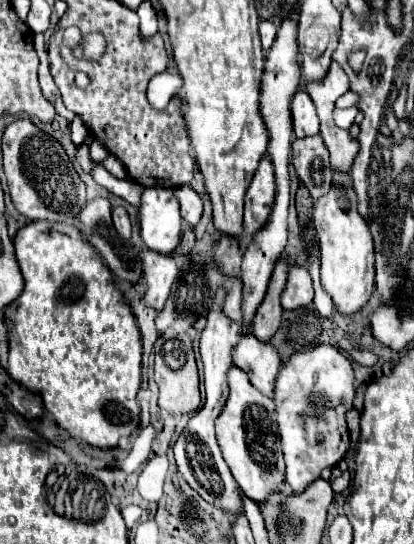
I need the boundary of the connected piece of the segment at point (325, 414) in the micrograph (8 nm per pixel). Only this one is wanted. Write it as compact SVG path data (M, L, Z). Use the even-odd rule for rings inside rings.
M334 346L296 352L282 366L276 380L274 402L286 460L286 482L294 492L304 492L304 488L320 478L324 468L332 468L344 458L350 444L346 412L352 408L354 394L352 364Z

